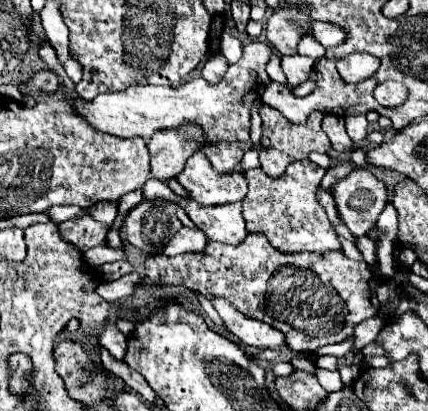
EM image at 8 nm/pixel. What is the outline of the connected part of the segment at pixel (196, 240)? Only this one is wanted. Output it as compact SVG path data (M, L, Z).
M184 227L180 231L180 237L174 237L172 245L164 247L164 255L180 255L180 253L194 253L194 251L204 251L208 239L200 229L188 229Z

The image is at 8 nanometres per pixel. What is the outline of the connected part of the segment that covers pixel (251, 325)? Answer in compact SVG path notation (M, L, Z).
M212 301L212 305L216 307L218 315L226 323L228 331L234 333L242 343L258 347L258 349L286 347L286 335L274 329L272 325L240 315L236 309L232 309L232 305L228 305L228 301Z

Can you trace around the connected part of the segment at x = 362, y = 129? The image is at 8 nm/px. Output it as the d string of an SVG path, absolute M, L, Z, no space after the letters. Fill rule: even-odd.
M352 115L345 118L345 127L352 141L358 145L362 139L366 139L368 121L365 115Z

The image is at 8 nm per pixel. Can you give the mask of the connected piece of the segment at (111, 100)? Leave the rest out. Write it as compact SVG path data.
M264 41L244 45L238 63L230 65L222 81L208 83L196 77L178 87L140 85L122 93L104 93L92 101L76 99L76 111L96 129L116 137L144 137L150 139L162 129L178 129L182 125L198 125L202 129L202 143L198 151L208 157L218 173L234 173L244 157L244 149L232 149L232 143L250 141L250 111L254 103L262 103L262 93L270 85L266 65L274 49Z

